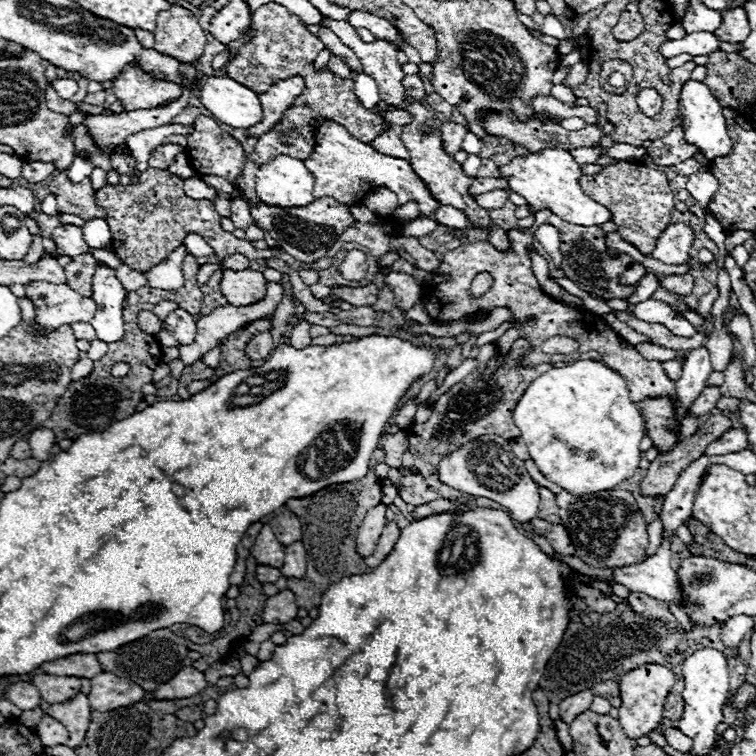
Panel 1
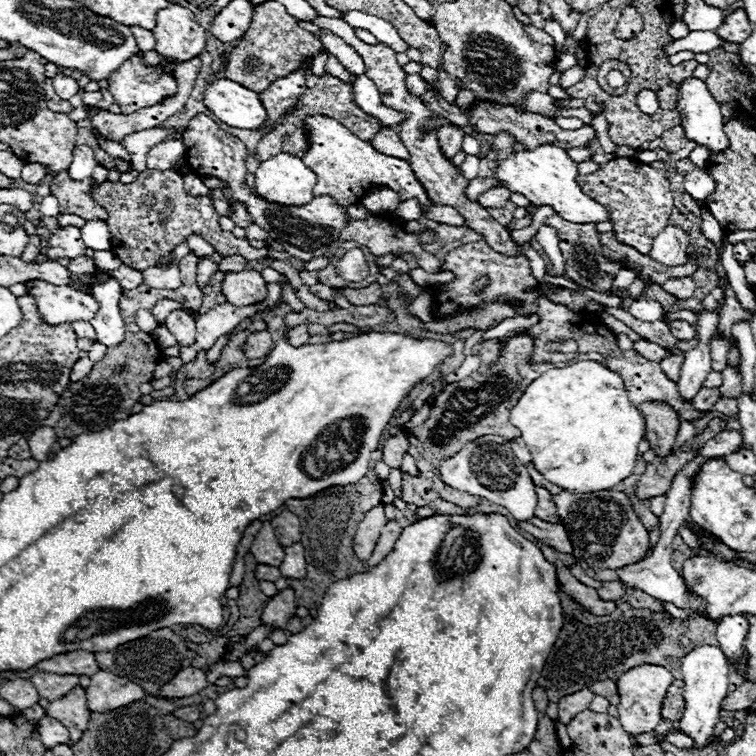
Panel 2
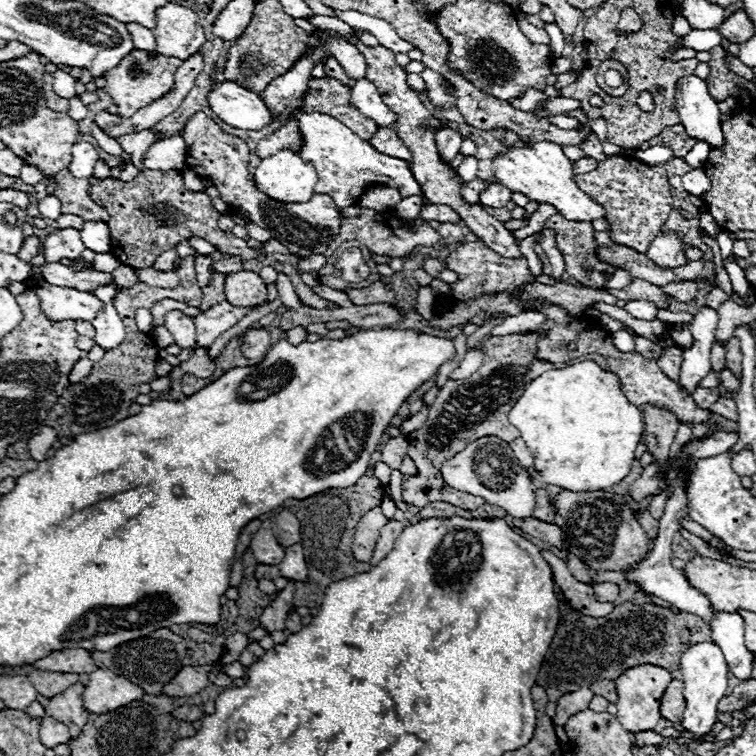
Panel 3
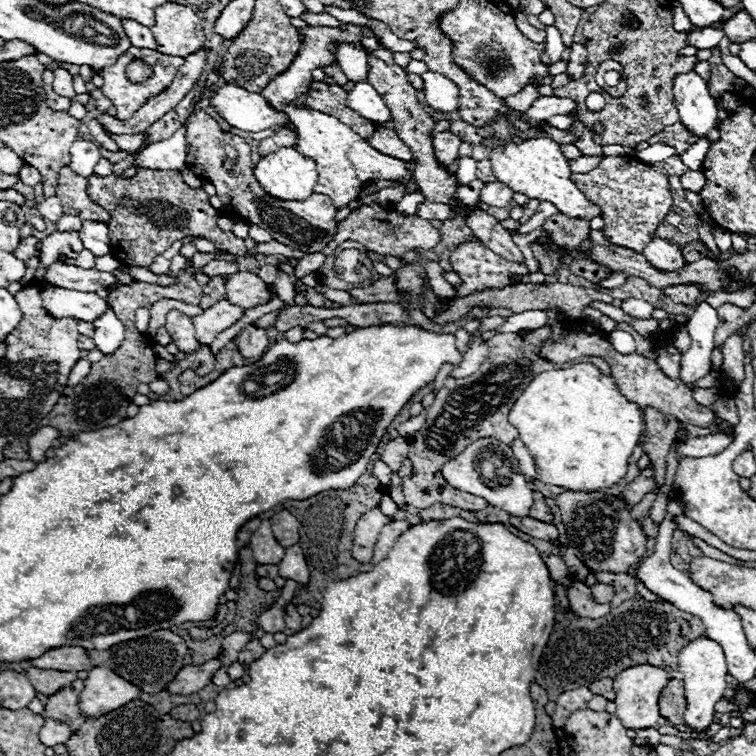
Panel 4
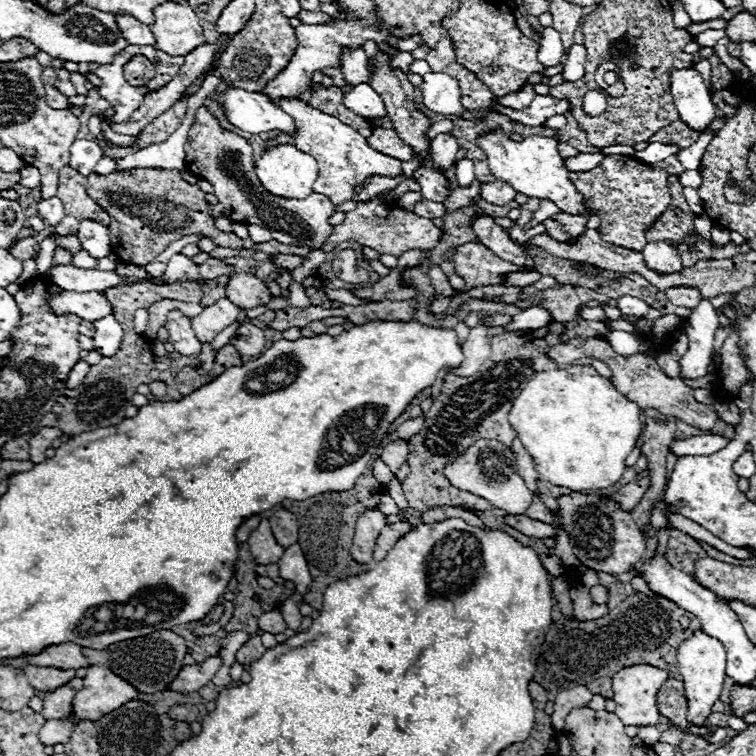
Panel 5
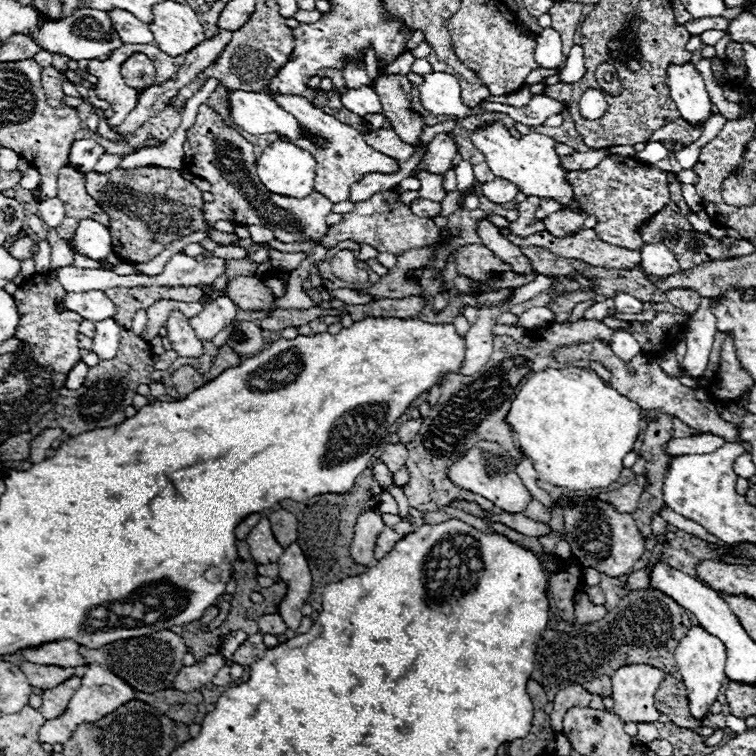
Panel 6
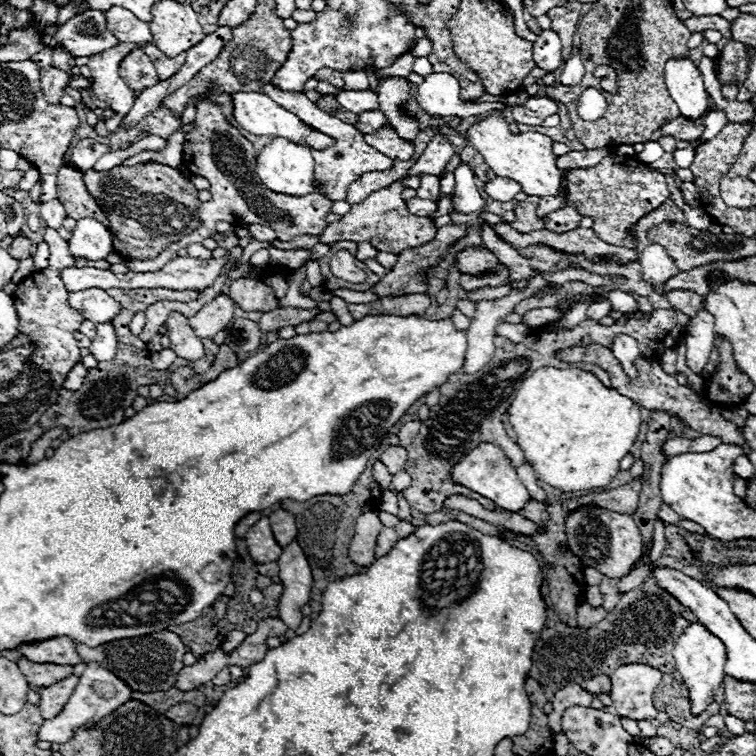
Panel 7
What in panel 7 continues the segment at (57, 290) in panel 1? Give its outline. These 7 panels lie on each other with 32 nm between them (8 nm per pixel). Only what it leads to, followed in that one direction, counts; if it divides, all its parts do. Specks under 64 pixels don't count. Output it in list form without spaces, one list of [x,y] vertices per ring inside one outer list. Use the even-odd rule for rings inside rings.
[[[100,288],[70,292],[68,294],[68,304],[70,304],[70,308],[78,310],[86,320],[92,320],[94,324],[112,320],[120,310],[118,302],[114,302],[106,294],[106,290],[100,290]]]

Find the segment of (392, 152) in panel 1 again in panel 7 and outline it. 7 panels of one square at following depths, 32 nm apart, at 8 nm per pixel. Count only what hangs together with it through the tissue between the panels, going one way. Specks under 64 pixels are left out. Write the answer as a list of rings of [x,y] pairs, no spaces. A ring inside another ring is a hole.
[[[380,128],[372,134],[366,134],[364,140],[372,148],[378,148],[378,152],[390,156],[392,160],[410,160],[414,154],[414,146],[402,140],[394,128]]]

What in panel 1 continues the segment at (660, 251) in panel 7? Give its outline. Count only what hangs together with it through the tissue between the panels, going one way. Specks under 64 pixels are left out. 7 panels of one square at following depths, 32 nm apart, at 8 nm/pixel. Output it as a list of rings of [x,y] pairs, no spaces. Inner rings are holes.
[[[670,224],[656,242],[652,258],[664,264],[688,264],[690,248],[694,244],[694,230],[686,224]]]

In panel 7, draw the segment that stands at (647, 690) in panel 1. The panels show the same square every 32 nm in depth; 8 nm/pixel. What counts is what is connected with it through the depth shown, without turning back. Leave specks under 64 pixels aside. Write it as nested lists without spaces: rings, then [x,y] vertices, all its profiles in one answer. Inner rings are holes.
[[[626,664],[620,666],[612,678],[610,696],[620,718],[630,720],[654,720],[658,710],[654,708],[652,696],[662,680],[658,668],[646,664]]]

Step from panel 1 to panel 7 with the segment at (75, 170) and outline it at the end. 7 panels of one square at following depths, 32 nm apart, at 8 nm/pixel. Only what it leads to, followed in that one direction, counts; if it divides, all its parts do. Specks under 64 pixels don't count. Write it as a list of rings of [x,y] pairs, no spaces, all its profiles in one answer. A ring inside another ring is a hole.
[[[84,138],[84,140],[80,140],[80,142],[72,148],[70,164],[72,164],[76,170],[80,170],[80,172],[92,170],[94,164],[96,164],[96,160],[98,160],[106,150],[108,150],[108,146],[98,144],[98,142],[94,142],[92,138]]]

